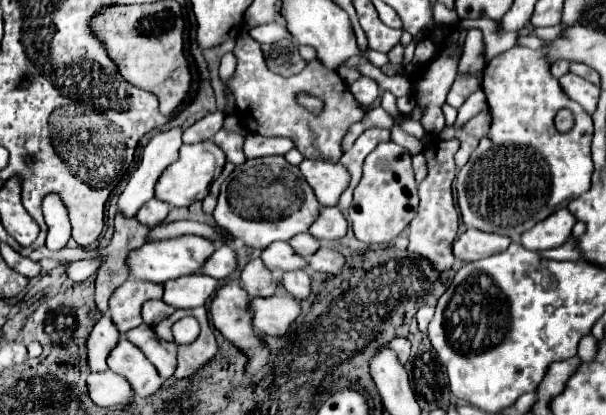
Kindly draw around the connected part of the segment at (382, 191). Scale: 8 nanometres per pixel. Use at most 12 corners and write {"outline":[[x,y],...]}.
{"outline":[[384,142],[364,162],[348,210],[360,242],[412,222],[412,158]]}

